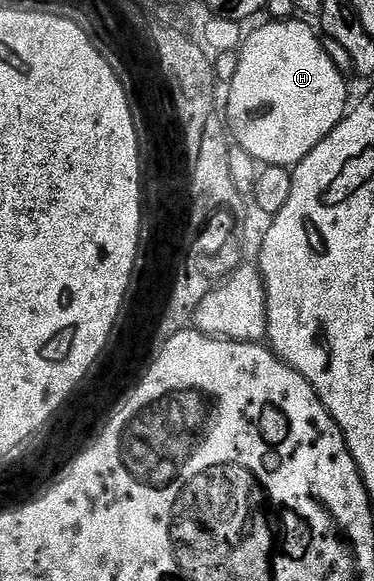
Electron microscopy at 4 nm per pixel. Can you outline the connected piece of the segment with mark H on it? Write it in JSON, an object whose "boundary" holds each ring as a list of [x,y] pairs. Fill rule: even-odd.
{"boundary":[[[267,20],[264,26],[257,27],[251,35],[248,33],[242,39],[242,45],[239,46],[237,51],[239,63],[237,64],[236,76],[225,90],[227,92],[225,121],[229,127],[234,145],[245,148],[245,152],[249,152],[249,156],[263,166],[286,166],[288,168],[298,166],[300,160],[309,156],[309,152],[313,152],[313,148],[317,148],[317,144],[321,144],[321,140],[325,140],[325,136],[329,136],[329,132],[333,132],[333,128],[337,128],[337,124],[343,118],[343,115],[348,113],[349,102],[347,106],[347,78],[345,74],[334,66],[329,52],[325,52],[325,48],[322,46],[322,37],[317,33],[316,27],[307,20]]]}

